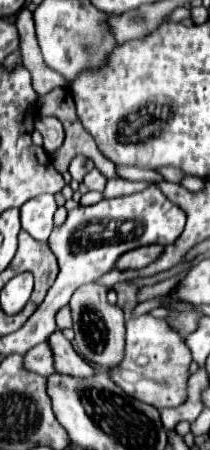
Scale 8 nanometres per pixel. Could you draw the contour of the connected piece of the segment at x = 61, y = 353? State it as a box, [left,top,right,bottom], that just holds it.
[48,330,98,378]

